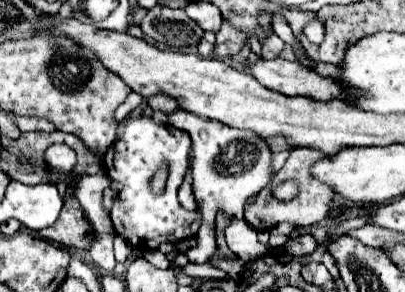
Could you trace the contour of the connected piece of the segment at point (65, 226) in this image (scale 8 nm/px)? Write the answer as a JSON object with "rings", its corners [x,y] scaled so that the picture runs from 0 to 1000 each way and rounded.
{"rings":[[[165,647],[160,661],[156,736],[146,736],[131,777],[116,777],[91,798],[111,825],[136,825],[156,846],[185,846],[185,853],[220,853],[235,805],[220,750],[210,743],[195,688],[180,668],[180,647]]]}

